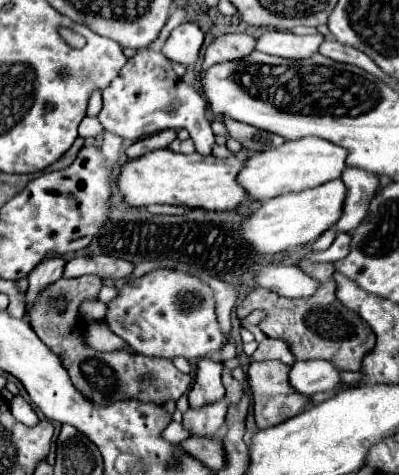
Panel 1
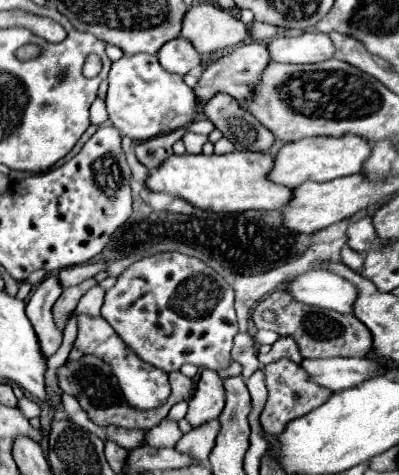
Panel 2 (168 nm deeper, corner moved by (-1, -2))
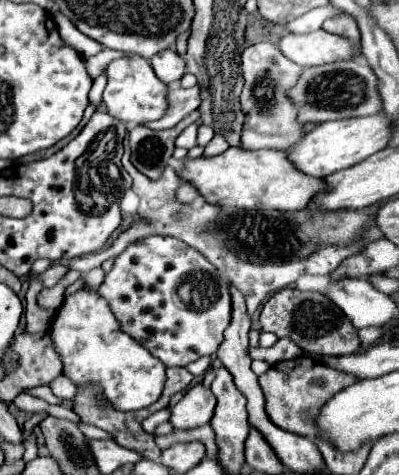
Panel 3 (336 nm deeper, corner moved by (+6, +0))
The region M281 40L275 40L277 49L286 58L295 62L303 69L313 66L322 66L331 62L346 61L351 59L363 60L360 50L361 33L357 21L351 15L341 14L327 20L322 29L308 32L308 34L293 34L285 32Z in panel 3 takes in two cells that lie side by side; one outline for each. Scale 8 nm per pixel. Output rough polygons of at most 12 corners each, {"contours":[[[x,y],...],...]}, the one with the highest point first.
{"contours":[[[351,15],[327,20],[322,30],[346,38],[353,45],[354,59],[363,60],[361,33]],[[326,30],[283,34],[277,49],[303,69],[354,59]]]}

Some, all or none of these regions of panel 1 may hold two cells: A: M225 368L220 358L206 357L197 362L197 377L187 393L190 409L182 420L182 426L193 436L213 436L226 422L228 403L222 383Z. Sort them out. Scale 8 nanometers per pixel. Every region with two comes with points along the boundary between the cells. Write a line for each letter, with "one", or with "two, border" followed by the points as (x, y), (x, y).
A: two, border (223, 399), (206, 403), (190, 408)

